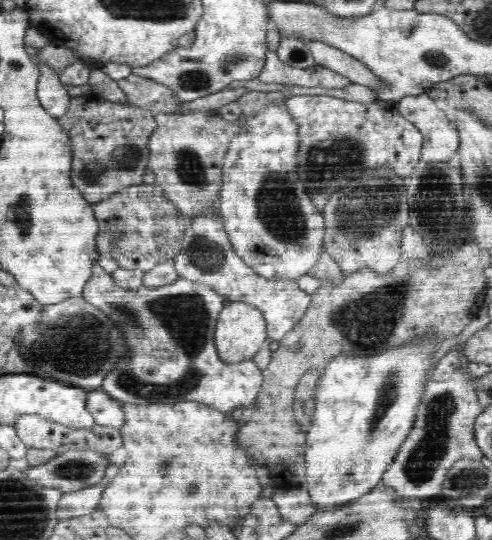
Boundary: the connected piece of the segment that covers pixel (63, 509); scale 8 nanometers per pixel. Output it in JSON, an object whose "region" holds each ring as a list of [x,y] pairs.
{"region":[[[113,463],[107,467],[105,476],[99,484],[82,488],[77,492],[66,492],[60,496],[59,508],[57,508],[57,518],[73,518],[73,516],[83,516],[87,512],[93,512],[97,508],[102,490],[106,484],[119,472],[121,466]]]}

